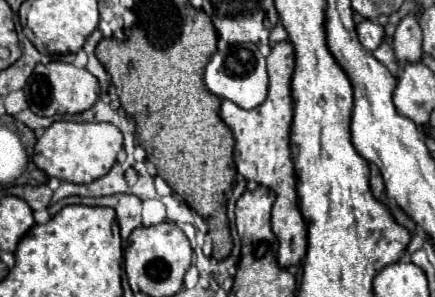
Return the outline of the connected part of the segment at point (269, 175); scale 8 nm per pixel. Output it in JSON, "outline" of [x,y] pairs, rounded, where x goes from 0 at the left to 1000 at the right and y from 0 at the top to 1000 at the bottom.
{"outline":[[[644,138],[625,158],[616,199],[616,253],[621,300],[616,327],[589,367],[556,367],[543,347],[515,333],[506,360],[510,407],[533,434],[543,495],[538,495],[538,549],[552,589],[621,630],[634,650],[634,677],[625,690],[625,778],[639,798],[639,886],[648,899],[685,892],[703,859],[703,751],[685,704],[680,657],[680,582],[667,535],[667,421],[674,407],[674,340],[667,320],[667,273],[676,246],[676,158],[667,138]]]}

